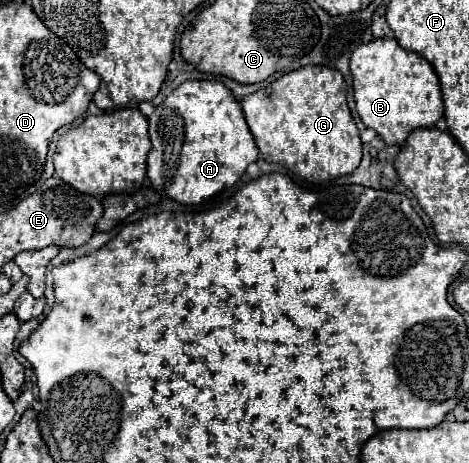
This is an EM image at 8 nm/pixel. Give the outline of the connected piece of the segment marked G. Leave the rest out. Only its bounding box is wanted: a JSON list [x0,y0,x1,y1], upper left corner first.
[240,65,362,185]

